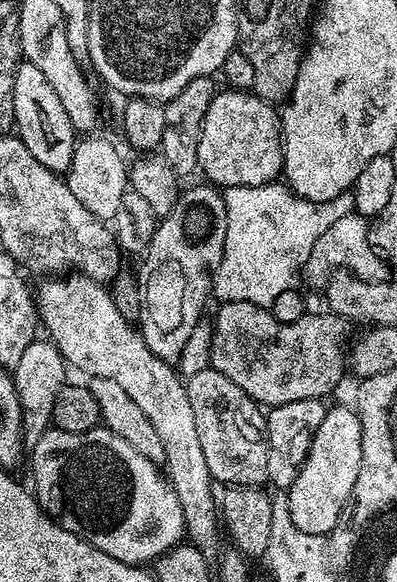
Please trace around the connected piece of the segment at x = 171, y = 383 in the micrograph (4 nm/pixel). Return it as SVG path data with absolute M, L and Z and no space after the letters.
M74 272L66 276L51 276L40 282L43 283L39 286L39 292L37 288L37 318L42 329L43 326L47 329L46 337L55 343L64 363L72 371L80 370L81 373L87 374L88 379L114 380L132 398L138 413L151 425L152 432L159 437L159 442L163 445L163 458L167 461L165 477L177 492L177 498L181 500L181 512L185 516L183 529L190 545L197 547L208 560L214 559L215 549L217 549L216 554L220 549L221 514L217 509L217 494L211 491L213 479L209 467L205 465L201 440L197 440L197 424L193 421L193 408L189 405L184 379L180 377L172 363L163 362L157 356L153 356L153 352L149 352L143 335L134 325L126 323L121 313L117 312L111 293L104 283L94 282L84 274Z

